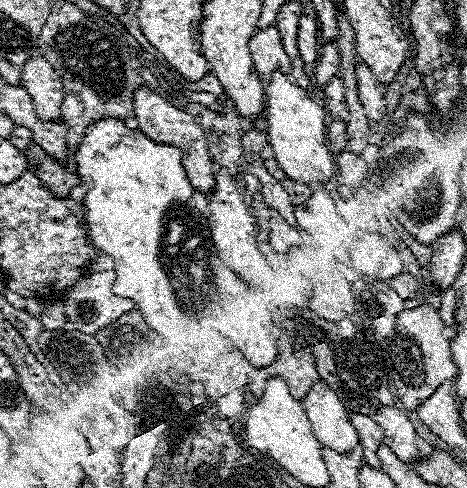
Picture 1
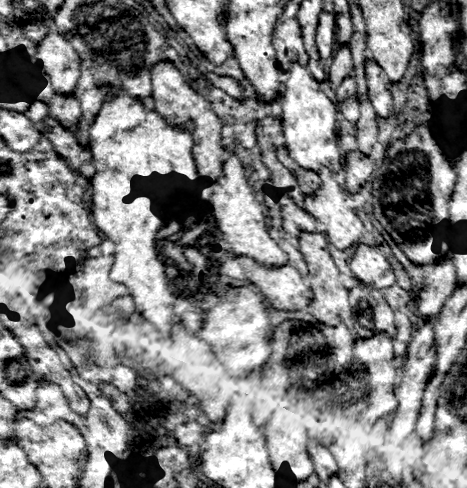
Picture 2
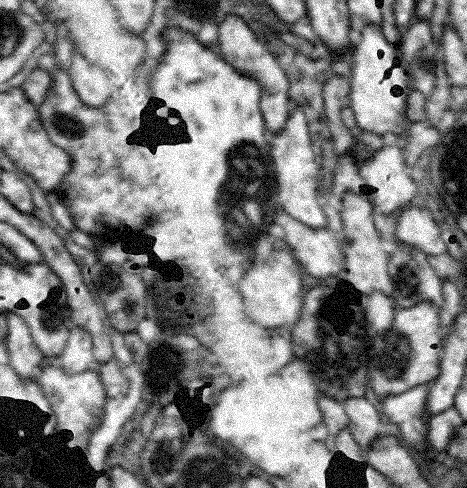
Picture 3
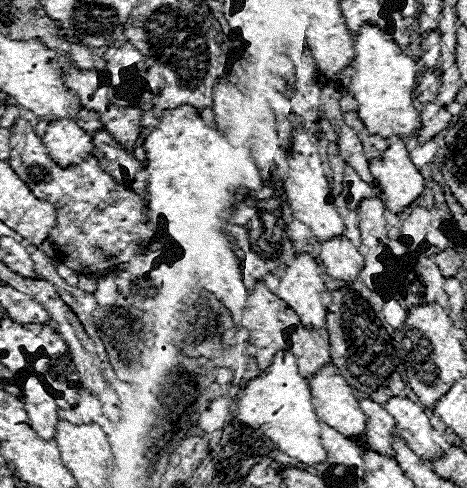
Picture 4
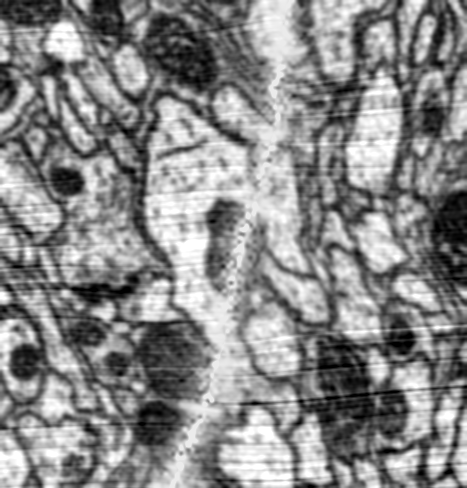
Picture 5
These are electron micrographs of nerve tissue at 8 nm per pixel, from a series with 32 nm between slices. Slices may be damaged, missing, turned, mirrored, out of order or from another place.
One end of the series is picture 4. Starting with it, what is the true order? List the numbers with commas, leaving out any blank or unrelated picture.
4, 1, 2, 3, 5

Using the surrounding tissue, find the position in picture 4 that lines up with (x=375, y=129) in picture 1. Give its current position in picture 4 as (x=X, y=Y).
(x=465, y=86)

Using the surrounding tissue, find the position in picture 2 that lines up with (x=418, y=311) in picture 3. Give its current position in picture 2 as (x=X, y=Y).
(x=375, y=339)

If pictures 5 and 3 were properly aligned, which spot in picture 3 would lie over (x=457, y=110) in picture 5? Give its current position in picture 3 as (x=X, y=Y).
(x=451, y=59)

